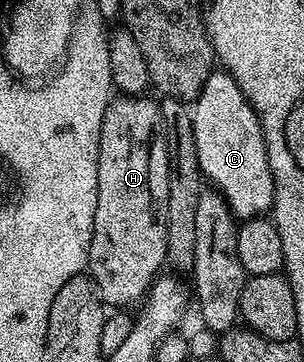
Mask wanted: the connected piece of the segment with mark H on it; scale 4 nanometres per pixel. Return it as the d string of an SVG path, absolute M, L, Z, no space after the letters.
M119 95L108 104L99 136L99 166L97 167L97 211L93 219L91 246L87 252L86 268L100 291L100 299L107 307L127 307L130 301L138 302L150 290L156 277L160 276L167 260L167 208L169 207L169 155L167 140L163 134L163 116L159 110L159 101L150 101L147 95Z

